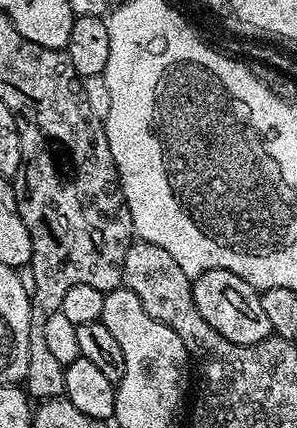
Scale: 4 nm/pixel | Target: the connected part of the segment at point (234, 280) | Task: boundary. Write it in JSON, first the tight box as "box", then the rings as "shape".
{"box":[191,270,272,346],"shape":[[[210,270],[194,279],[191,291],[197,312],[201,312],[201,316],[205,316],[205,320],[225,336],[225,340],[248,346],[272,337],[269,316],[265,316],[265,308],[261,308],[260,291],[241,280],[241,276],[228,270]]]}

